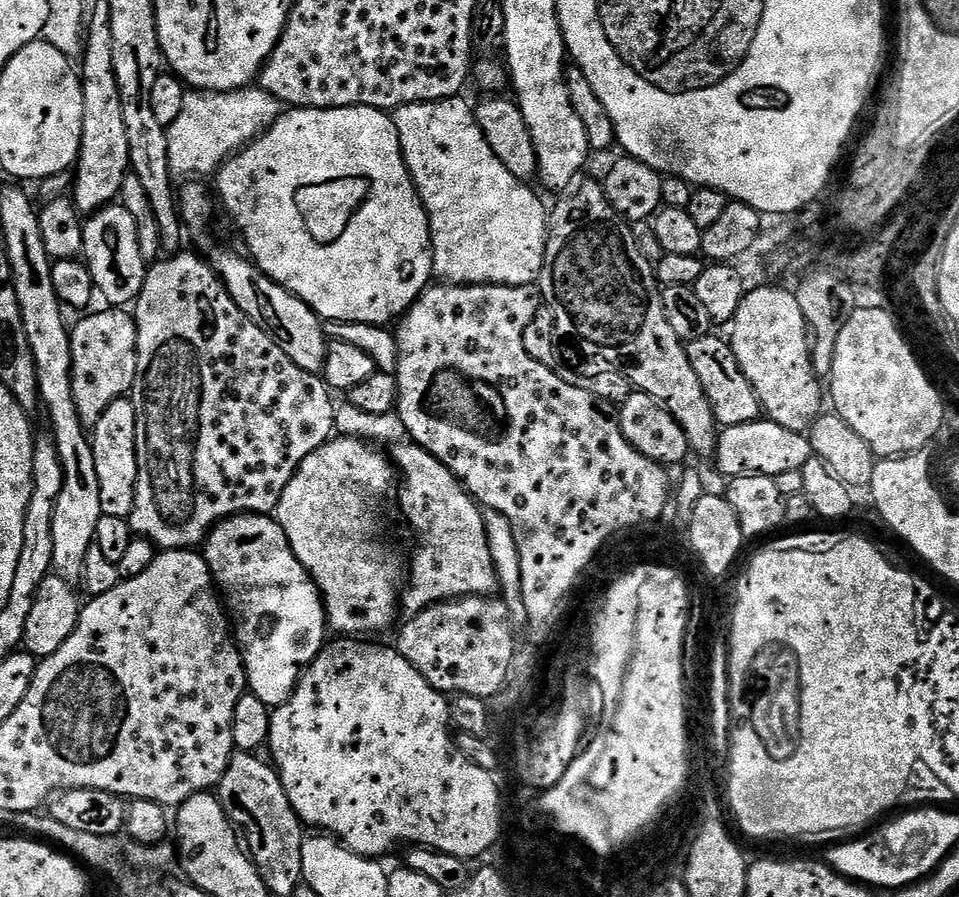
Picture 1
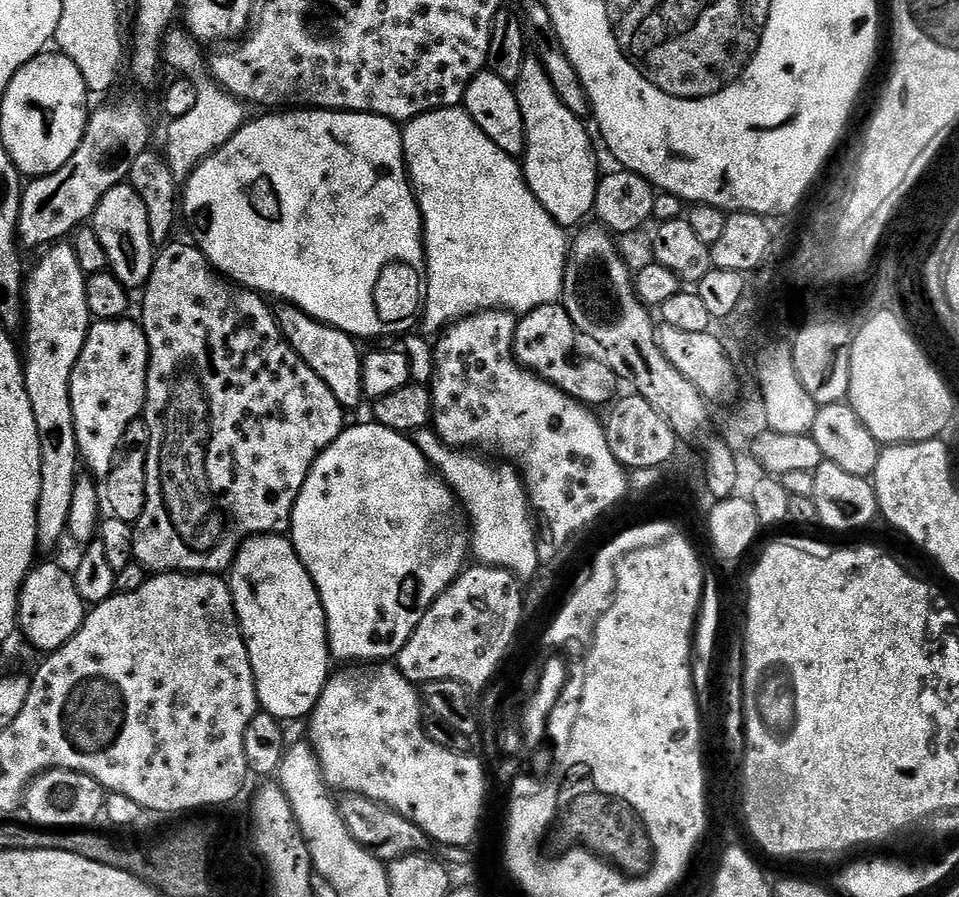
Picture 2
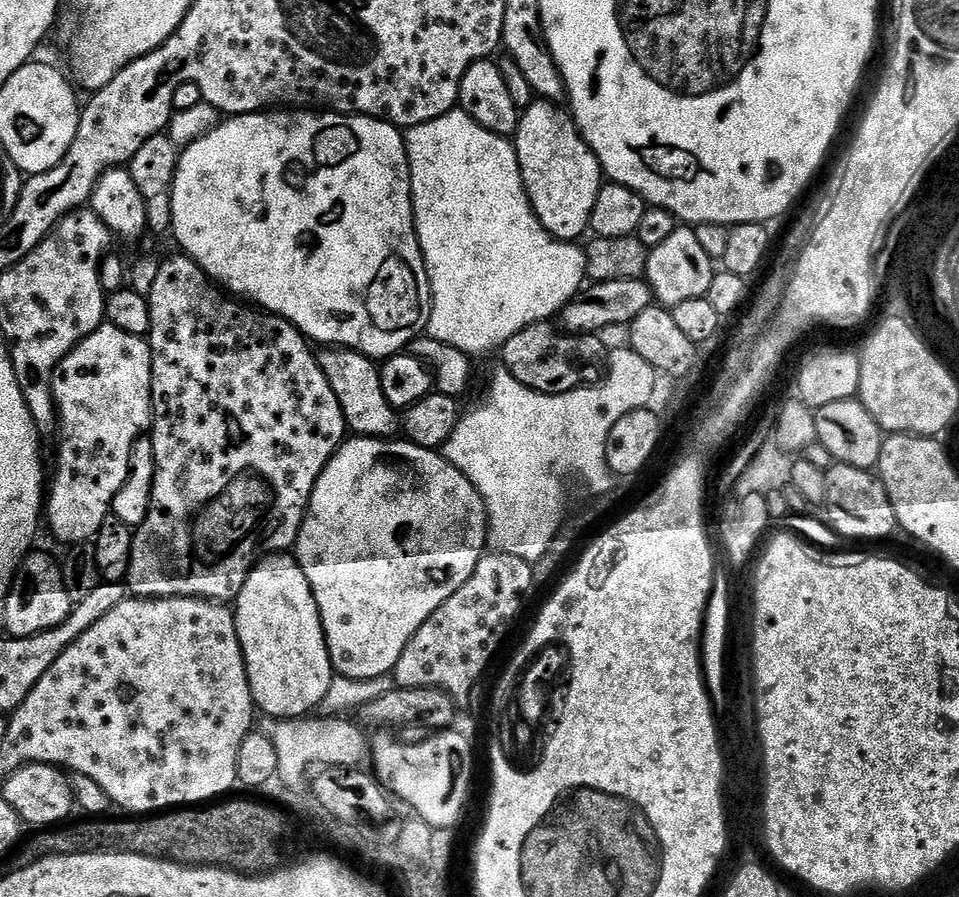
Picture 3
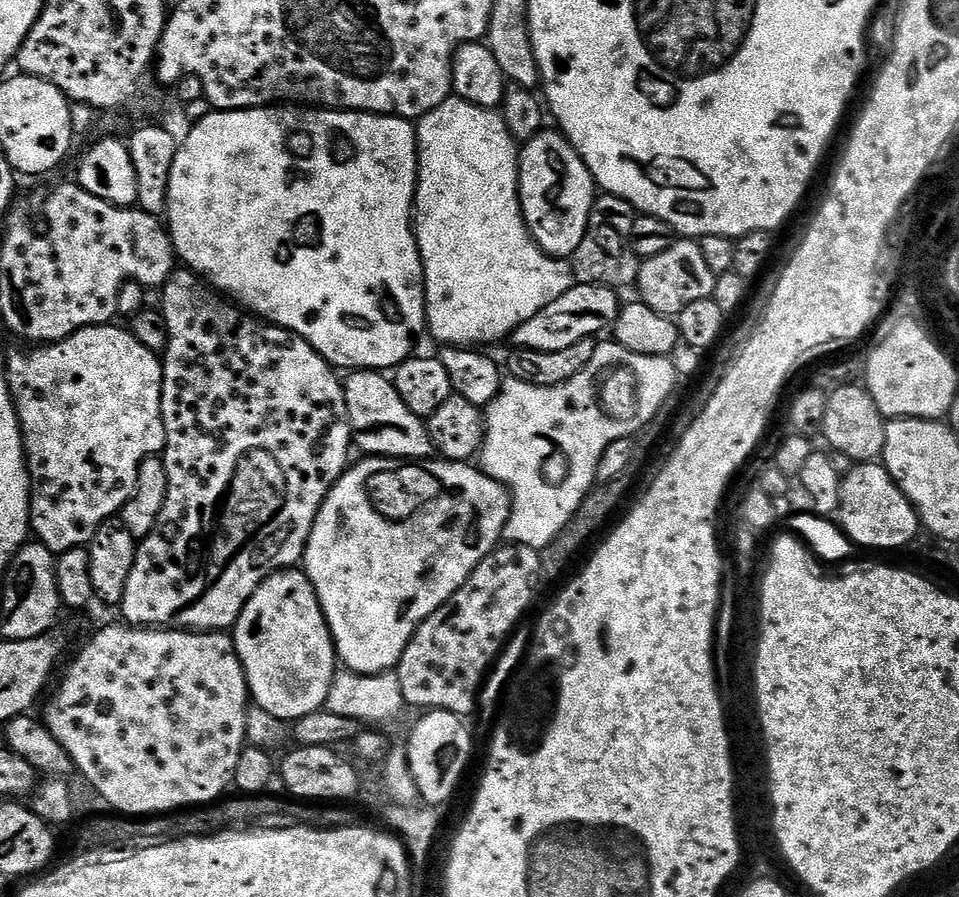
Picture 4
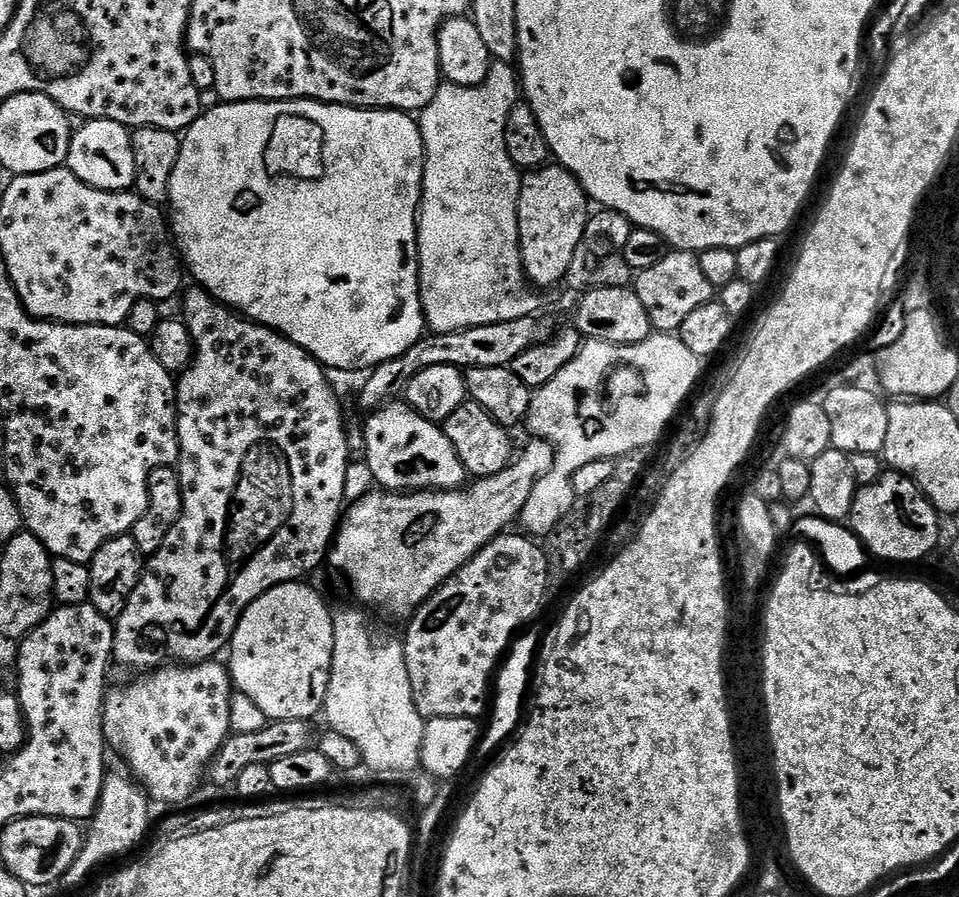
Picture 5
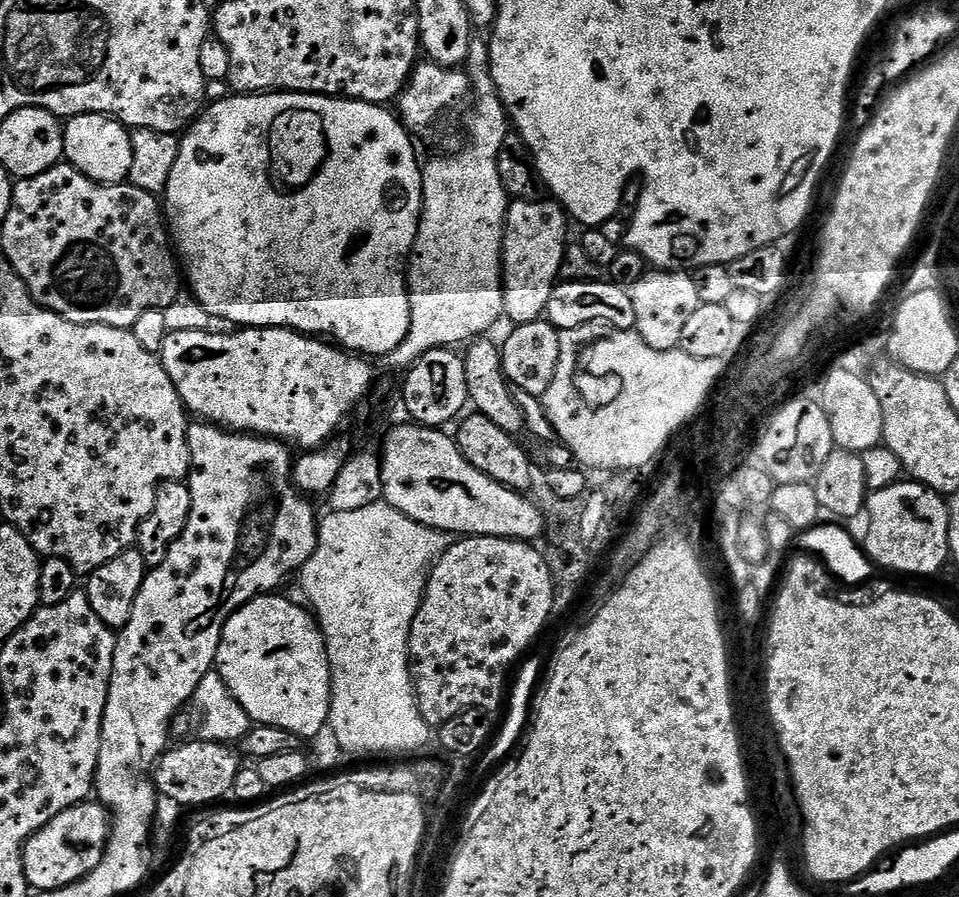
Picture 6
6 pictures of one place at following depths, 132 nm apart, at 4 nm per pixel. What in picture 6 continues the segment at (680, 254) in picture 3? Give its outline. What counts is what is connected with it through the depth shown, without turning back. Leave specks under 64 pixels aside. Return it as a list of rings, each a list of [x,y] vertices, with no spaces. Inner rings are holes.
[[[648,270],[638,283],[631,285],[630,291],[636,319],[634,331],[656,350],[679,349],[682,330],[700,305],[695,275],[684,270]]]

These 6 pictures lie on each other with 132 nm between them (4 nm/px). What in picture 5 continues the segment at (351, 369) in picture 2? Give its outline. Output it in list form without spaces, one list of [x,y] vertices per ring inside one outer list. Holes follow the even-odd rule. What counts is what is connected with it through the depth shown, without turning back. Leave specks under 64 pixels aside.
[[[404,402],[385,403],[369,416],[372,417],[364,424],[364,452],[368,455],[368,468],[381,489],[451,492],[465,487],[468,472],[439,423],[422,418]]]

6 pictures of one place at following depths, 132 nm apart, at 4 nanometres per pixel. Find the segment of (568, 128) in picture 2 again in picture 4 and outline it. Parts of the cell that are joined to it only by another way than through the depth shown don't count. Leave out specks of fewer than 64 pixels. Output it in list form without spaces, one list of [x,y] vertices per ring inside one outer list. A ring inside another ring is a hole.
[[[541,130],[538,135],[529,140],[523,141],[522,147],[519,149],[520,153],[520,205],[524,211],[524,220],[528,224],[528,229],[532,237],[536,239],[536,245],[543,250],[548,256],[554,256],[557,258],[571,258],[574,254],[574,250],[578,250],[585,236],[589,235],[590,229],[588,226],[588,219],[592,213],[592,207],[596,201],[598,195],[598,189],[596,186],[596,179],[590,174],[590,170],[586,166],[586,162],[582,162],[582,158],[578,154],[578,150],[574,150],[572,143],[564,136],[563,132],[559,130]]]

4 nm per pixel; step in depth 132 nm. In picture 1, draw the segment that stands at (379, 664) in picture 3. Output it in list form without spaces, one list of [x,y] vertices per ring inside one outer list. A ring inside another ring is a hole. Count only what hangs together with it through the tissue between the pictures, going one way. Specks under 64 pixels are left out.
[[[333,438],[318,450],[314,450],[298,466],[294,478],[290,478],[290,486],[282,490],[282,498],[278,502],[274,513],[274,519],[282,526],[298,562],[312,575],[312,580],[319,588],[324,601],[324,611],[327,623],[336,631],[336,634],[368,634],[364,632],[380,632],[392,619],[398,616],[398,605],[402,600],[402,581],[406,576],[405,565],[400,565],[400,560],[380,541],[380,503],[388,496],[388,491],[394,488],[394,465],[387,455],[379,452],[379,447],[362,440],[349,440],[347,438]]]

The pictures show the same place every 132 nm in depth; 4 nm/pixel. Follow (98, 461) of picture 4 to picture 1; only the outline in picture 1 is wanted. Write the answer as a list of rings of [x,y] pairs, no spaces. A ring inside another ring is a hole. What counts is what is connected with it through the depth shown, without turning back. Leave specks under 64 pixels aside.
[[[108,306],[108,307],[105,307],[105,309],[106,309],[105,312],[93,311],[91,314],[88,314],[88,315],[93,314],[93,316],[88,316],[85,318],[85,320],[78,321],[76,324],[76,328],[75,328],[75,324],[74,324],[74,327],[71,329],[71,332],[70,332],[70,335],[72,337],[72,393],[74,394],[74,402],[76,403],[76,405],[78,406],[78,410],[80,411],[80,420],[82,421],[82,423],[84,423],[85,429],[88,429],[88,430],[91,430],[96,427],[96,423],[98,423],[99,420],[102,418],[102,414],[105,412],[105,410],[107,410],[109,408],[109,406],[112,405],[113,402],[115,402],[115,400],[125,399],[125,397],[127,397],[129,395],[129,393],[131,393],[131,391],[136,383],[136,371],[138,370],[138,330],[136,329],[135,315],[133,315],[133,313],[131,311],[121,310],[119,307],[116,307],[116,306]]]

